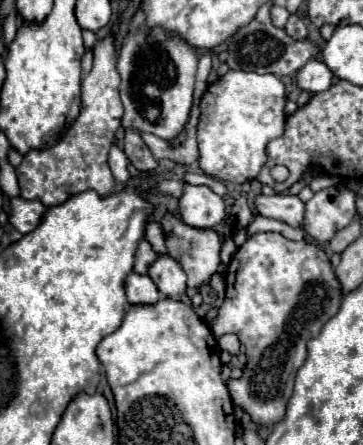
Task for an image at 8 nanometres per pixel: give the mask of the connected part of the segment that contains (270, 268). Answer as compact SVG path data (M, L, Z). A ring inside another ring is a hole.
M258 232L236 250L226 272L226 298L218 308L216 318L206 320L212 334L236 334L246 348L246 368L240 380L228 380L232 402L242 406L256 424L272 426L286 414L288 398L292 396L292 374L296 370L294 356L306 348L310 338L316 338L322 326L336 314L342 302L342 286L334 274L330 258L322 248L306 240L294 242L276 232Z

